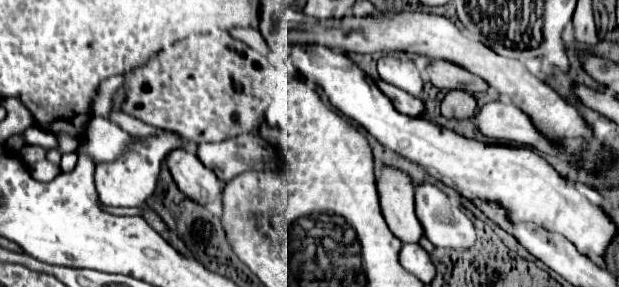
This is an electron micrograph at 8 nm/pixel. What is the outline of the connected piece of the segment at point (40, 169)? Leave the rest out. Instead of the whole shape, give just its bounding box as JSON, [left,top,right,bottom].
[30,160,60,182]

